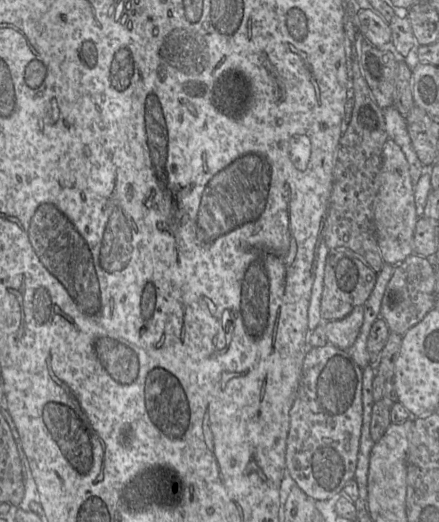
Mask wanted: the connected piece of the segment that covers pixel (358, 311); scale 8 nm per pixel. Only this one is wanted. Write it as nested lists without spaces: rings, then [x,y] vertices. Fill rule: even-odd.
[[[356,307],[343,319],[323,322],[328,342],[341,350],[348,351],[359,335],[363,317],[364,307]]]

